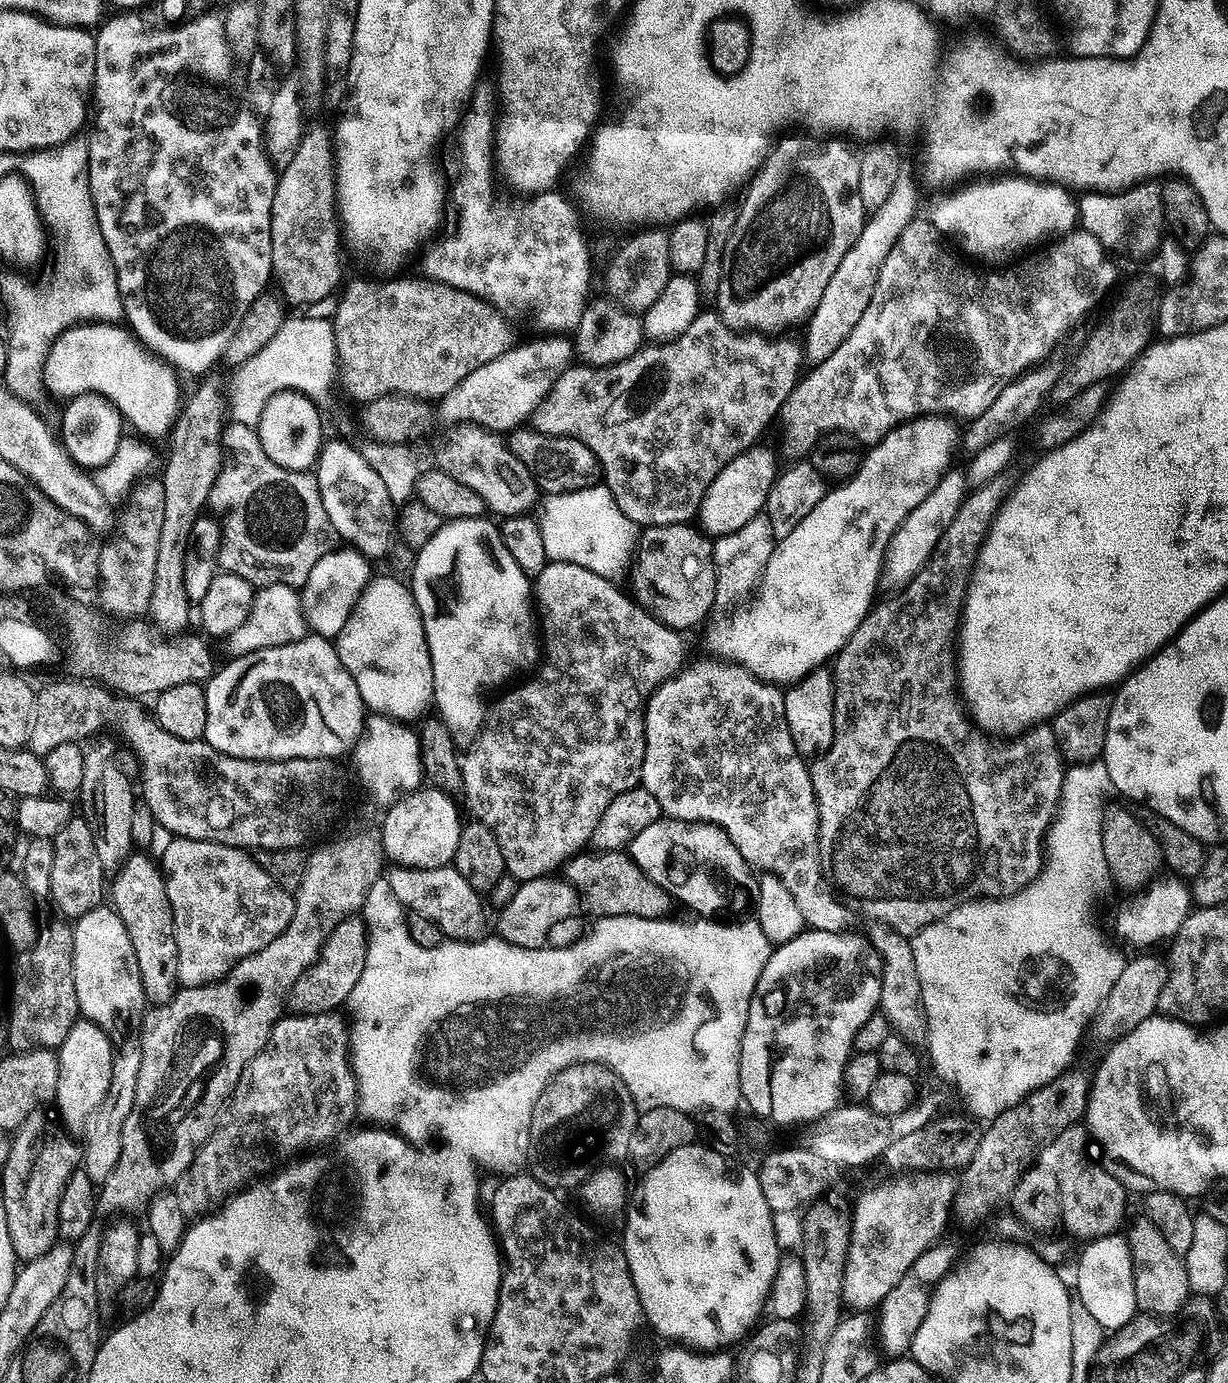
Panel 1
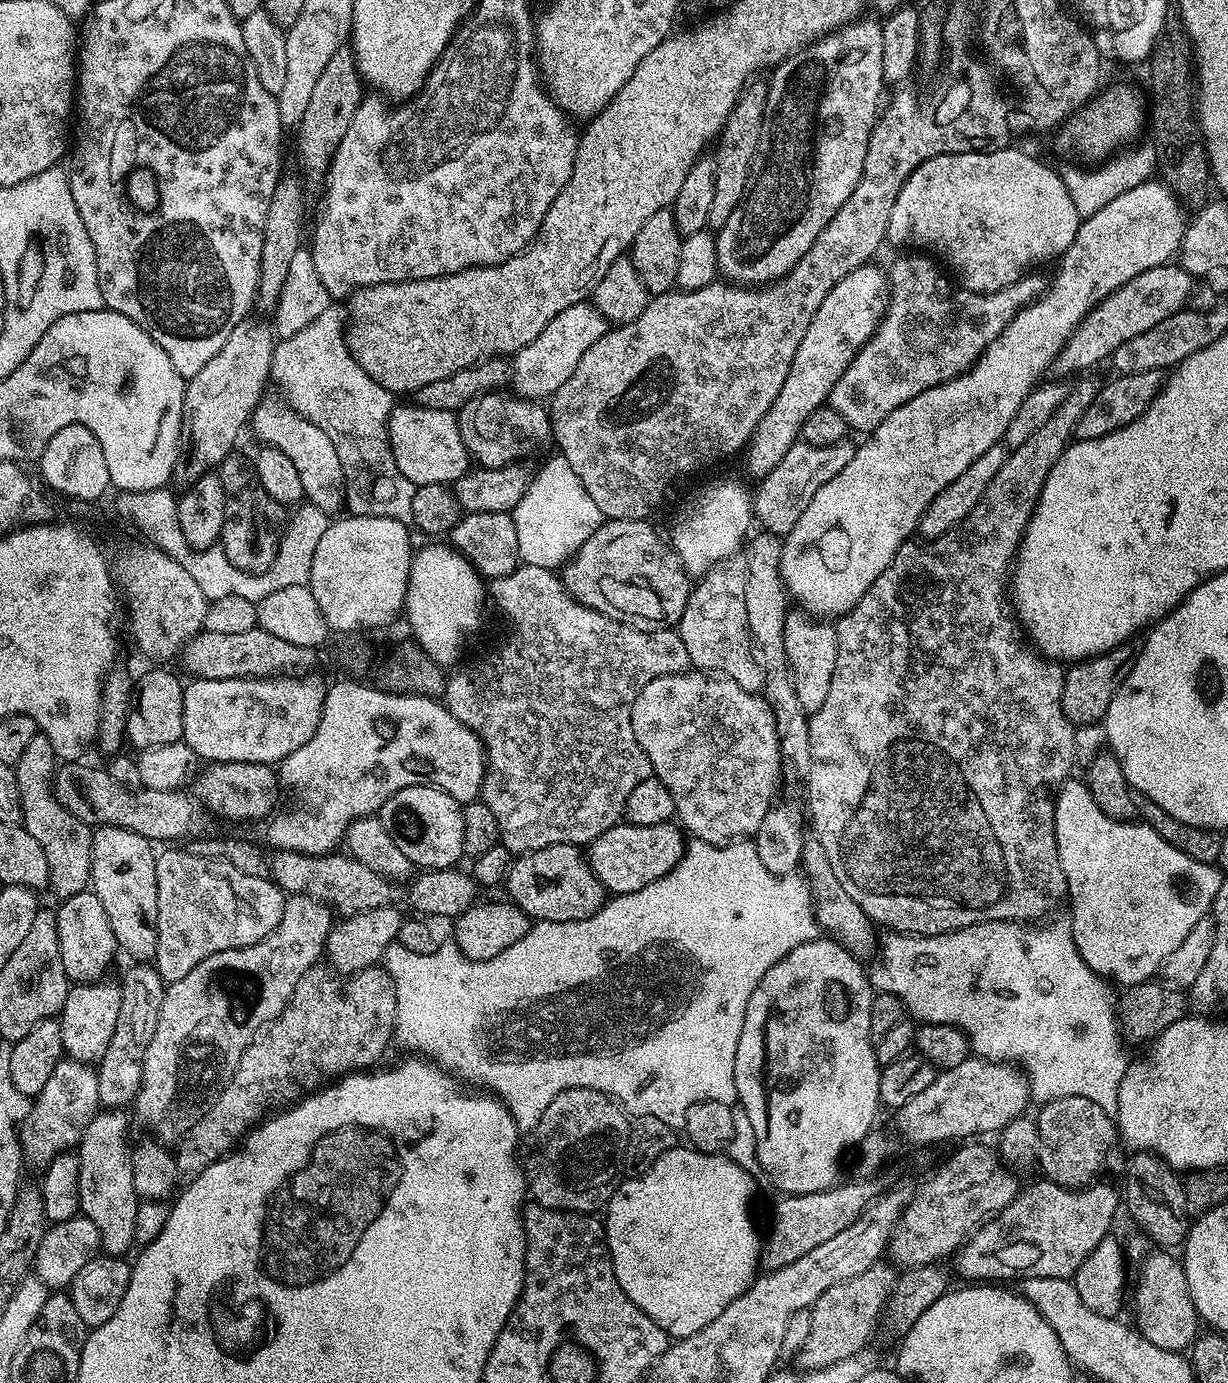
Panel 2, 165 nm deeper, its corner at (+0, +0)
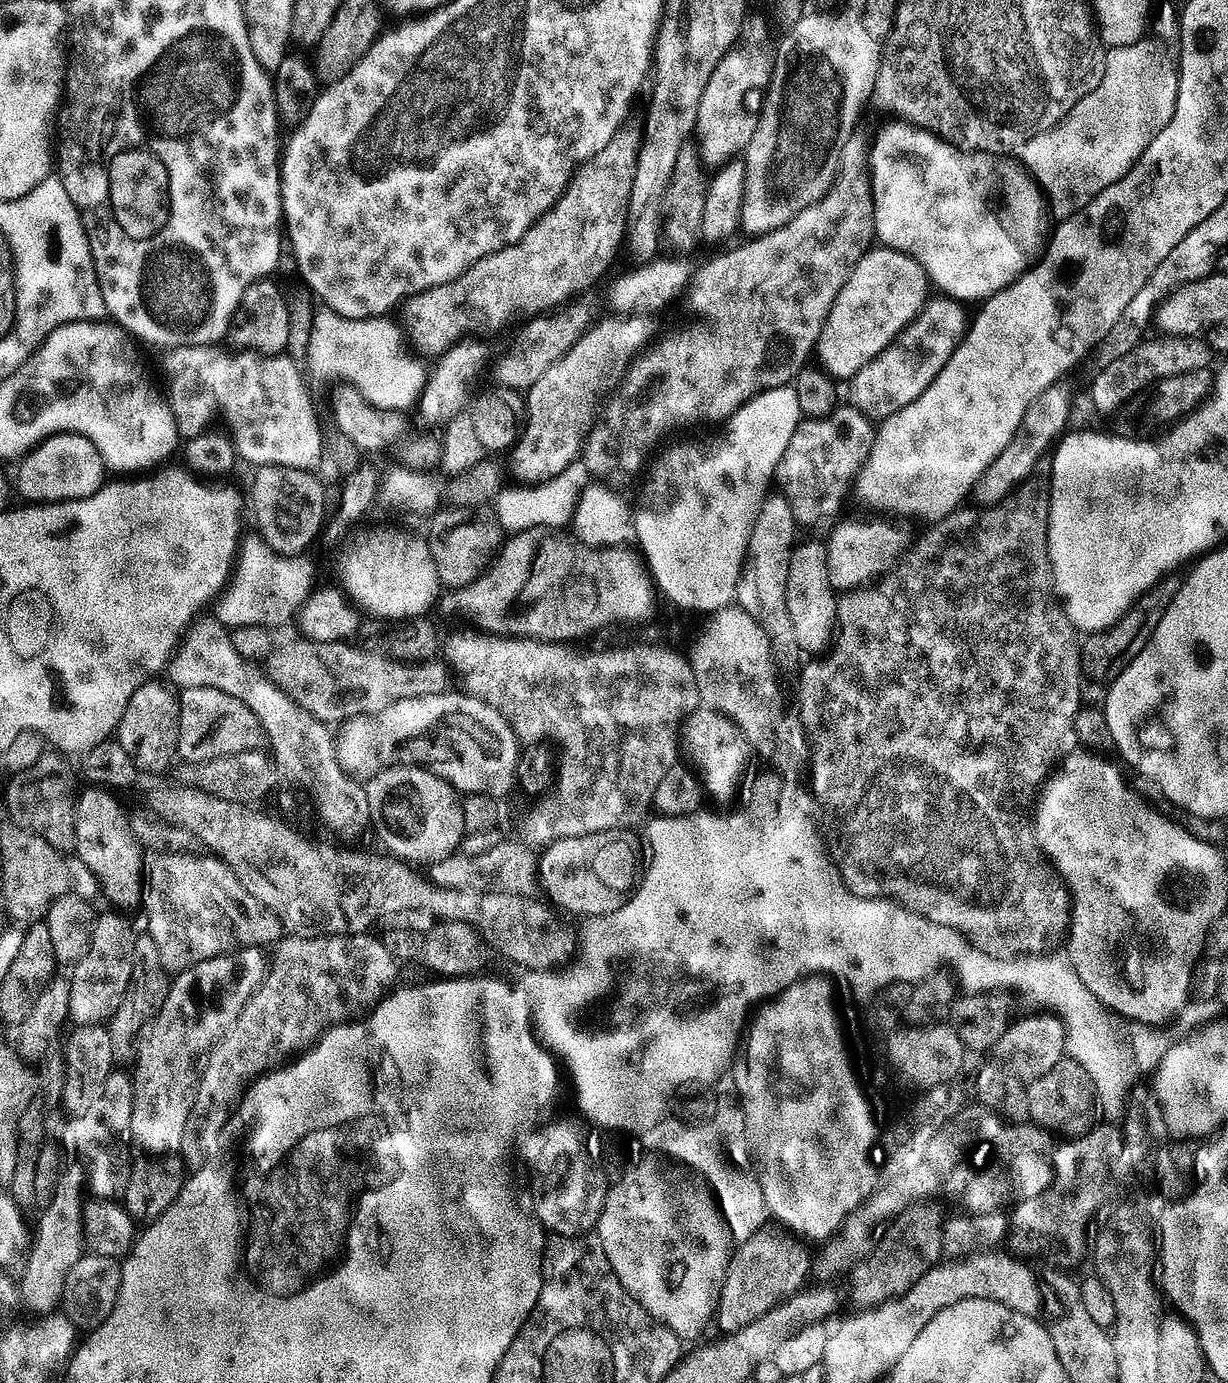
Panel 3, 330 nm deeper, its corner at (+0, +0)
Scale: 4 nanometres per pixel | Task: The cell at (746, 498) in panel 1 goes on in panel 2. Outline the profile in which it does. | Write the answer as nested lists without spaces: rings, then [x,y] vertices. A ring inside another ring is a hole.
[[[875,263],[863,264],[856,268],[826,298],[822,298],[822,306],[814,310],[814,318],[810,318],[810,326],[806,326],[806,334],[798,345],[798,354],[794,354],[794,362],[790,362],[790,374],[786,374],[786,382],[782,382],[782,390],[778,390],[778,398],[766,410],[762,422],[758,422],[756,433],[746,445],[748,452],[748,472],[755,478],[762,478],[782,462],[786,450],[797,443],[802,426],[814,410],[828,404],[828,396],[834,390],[834,382],[842,378],[846,366],[862,350],[862,346],[876,332],[884,310],[888,306],[888,274],[882,267],[875,268]]]

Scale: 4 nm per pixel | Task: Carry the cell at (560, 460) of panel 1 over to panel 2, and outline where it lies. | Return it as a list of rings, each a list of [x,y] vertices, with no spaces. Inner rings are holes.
[[[500,390],[488,392],[486,395],[478,397],[477,400],[466,402],[466,406],[461,408],[458,413],[460,437],[464,439],[469,455],[474,457],[477,465],[486,468],[501,468],[519,461],[524,458],[520,456],[534,451],[535,448],[542,447],[547,440],[549,443],[553,439],[552,418],[549,409],[543,403],[535,400],[525,400],[524,397],[515,394],[503,396],[504,394]]]

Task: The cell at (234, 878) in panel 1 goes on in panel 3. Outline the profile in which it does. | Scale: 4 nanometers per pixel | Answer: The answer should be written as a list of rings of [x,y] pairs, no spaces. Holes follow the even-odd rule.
[[[160,852],[146,864],[146,891],[142,896],[142,909],[148,919],[147,935],[154,938],[158,954],[162,954],[162,966],[169,974],[186,971],[206,958],[223,956],[225,952],[235,952],[238,948],[259,948],[272,946],[281,939],[280,920],[268,908],[256,901],[238,882],[224,861],[211,854],[187,852]]]

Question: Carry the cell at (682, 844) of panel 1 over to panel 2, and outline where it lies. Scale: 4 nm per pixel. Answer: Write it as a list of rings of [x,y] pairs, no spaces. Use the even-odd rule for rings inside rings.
[[[621,822],[587,845],[586,855],[588,864],[604,889],[617,896],[625,896],[642,890],[642,886],[650,886],[650,882],[674,870],[674,866],[678,866],[678,862],[684,857],[685,851],[685,833],[675,823],[638,826]]]

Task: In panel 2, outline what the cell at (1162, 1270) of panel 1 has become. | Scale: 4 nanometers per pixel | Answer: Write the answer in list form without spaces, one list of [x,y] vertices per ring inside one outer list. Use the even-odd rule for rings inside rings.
[[[1156,1250],[1141,1261],[1140,1274],[1134,1292],[1134,1314],[1136,1316],[1134,1324],[1141,1336],[1160,1349],[1182,1352],[1191,1347],[1192,1341],[1196,1339],[1200,1330],[1198,1329],[1200,1319],[1190,1298],[1189,1284],[1186,1282],[1183,1263],[1177,1257],[1175,1259],[1172,1256],[1175,1255],[1164,1250]]]

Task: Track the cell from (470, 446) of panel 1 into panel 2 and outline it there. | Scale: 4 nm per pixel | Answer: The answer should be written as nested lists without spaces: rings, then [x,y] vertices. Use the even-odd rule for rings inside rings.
[[[415,402],[404,404],[401,408],[400,405],[393,407],[392,413],[388,415],[388,445],[392,447],[398,470],[402,470],[402,474],[406,474],[406,478],[410,478],[410,482],[414,485],[438,483],[448,486],[458,478],[462,478],[470,468],[468,448],[464,444],[464,439],[460,437],[460,421],[457,413],[450,410],[421,408]]]

